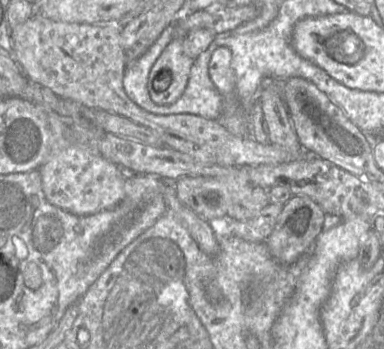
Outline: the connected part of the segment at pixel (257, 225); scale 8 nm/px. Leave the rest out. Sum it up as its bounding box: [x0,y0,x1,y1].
[208,202,283,242]

